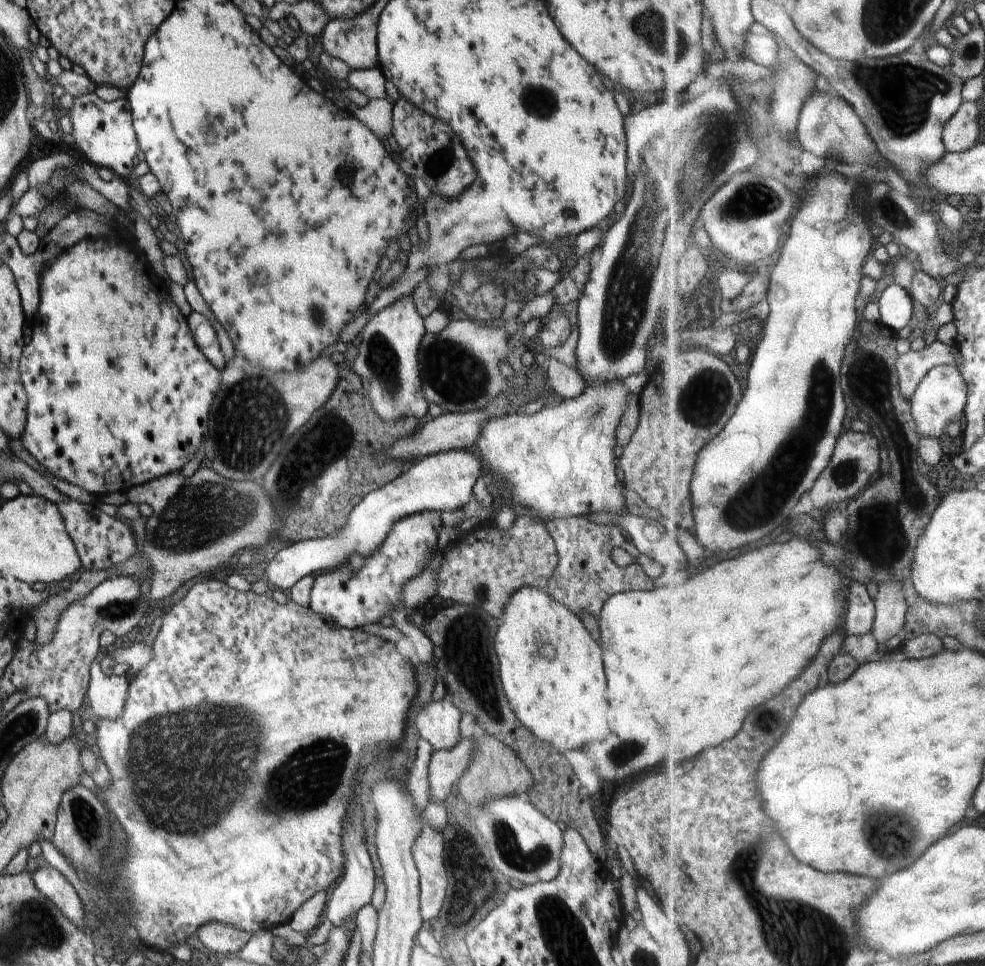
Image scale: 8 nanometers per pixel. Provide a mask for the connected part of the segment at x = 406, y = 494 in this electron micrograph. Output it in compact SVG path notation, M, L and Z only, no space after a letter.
M448 451L422 457L414 464L406 467L401 475L395 480L381 486L379 489L369 492L356 505L349 514L347 523L332 537L324 537L323 539L306 539L305 541L296 541L291 546L286 546L280 550L273 560L271 560L263 578L266 578L274 589L281 589L288 592L301 578L314 574L318 570L335 569L342 563L348 562L350 555L357 552L362 554L364 558L370 556L372 551L375 551L383 542L392 524L397 520L410 516L419 512L440 511L452 512L464 508L466 504L471 502L473 496L473 488L478 482L478 479L485 471L484 464L481 460L471 452L467 451Z

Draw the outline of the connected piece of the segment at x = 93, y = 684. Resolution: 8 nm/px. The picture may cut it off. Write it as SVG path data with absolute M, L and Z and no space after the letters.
M96 658L92 660L87 696L92 706L90 711L93 720L98 718L116 720L122 716L128 684L126 676L107 676L102 672L98 660Z

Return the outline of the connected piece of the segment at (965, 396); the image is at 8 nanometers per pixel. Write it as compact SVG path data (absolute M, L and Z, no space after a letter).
M948 363L945 366L932 368L911 397L912 416L916 420L916 426L918 426L921 436L941 439L951 422L957 422L962 416L966 416L969 398L968 382L958 366Z

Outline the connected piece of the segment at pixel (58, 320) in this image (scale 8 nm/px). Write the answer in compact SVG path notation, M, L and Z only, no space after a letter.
M118 236L117 240L112 242L106 238L103 241L80 240L60 252L54 258L54 262L48 262L40 268L40 303L33 319L30 344L24 346L19 361L19 374L28 398L25 430L19 440L23 448L55 477L79 486L98 498L116 492L126 494L134 486L180 473L202 443L206 444L210 405L214 402L221 383L221 371L206 358L193 341L194 337L188 330L189 324L186 324L184 316L182 322L178 322L176 316L170 314L166 304L160 303L159 281L136 244L119 241Z

